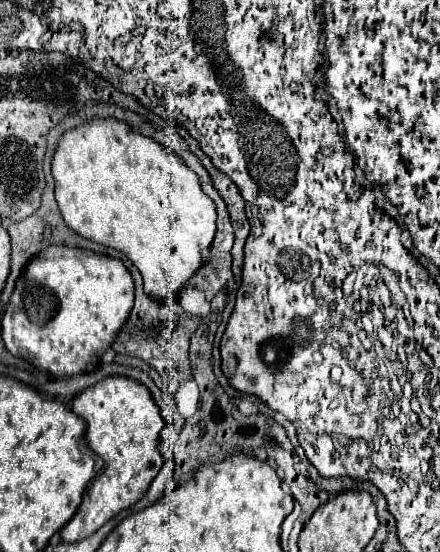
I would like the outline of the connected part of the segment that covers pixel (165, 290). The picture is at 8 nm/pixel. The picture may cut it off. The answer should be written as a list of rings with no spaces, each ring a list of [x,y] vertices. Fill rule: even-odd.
[[[93,119],[67,131],[51,161],[55,199],[63,221],[85,239],[125,253],[143,275],[145,293],[153,301],[175,299],[203,265],[203,251],[215,237],[215,203],[201,191],[199,179],[183,161],[169,155],[157,141],[133,133],[123,121]]]

